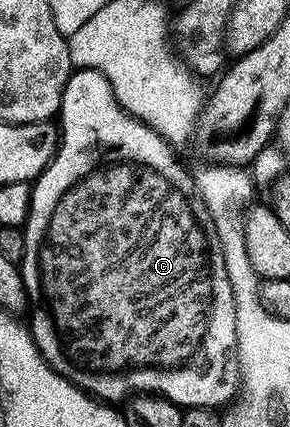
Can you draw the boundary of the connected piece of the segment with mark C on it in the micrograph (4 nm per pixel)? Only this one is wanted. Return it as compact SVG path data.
M76 70L69 78L60 101L58 130L56 155L32 186L32 203L22 227L26 256L19 263L24 292L33 309L30 338L40 350L40 358L49 362L63 378L105 404L123 403L124 394L140 390L136 392L163 396L181 408L227 407L237 397L242 382L240 359L236 357L236 304L226 272L224 251L220 249L220 239L216 237L216 223L198 193L193 171L176 162L173 143L121 106L106 76L96 70Z

